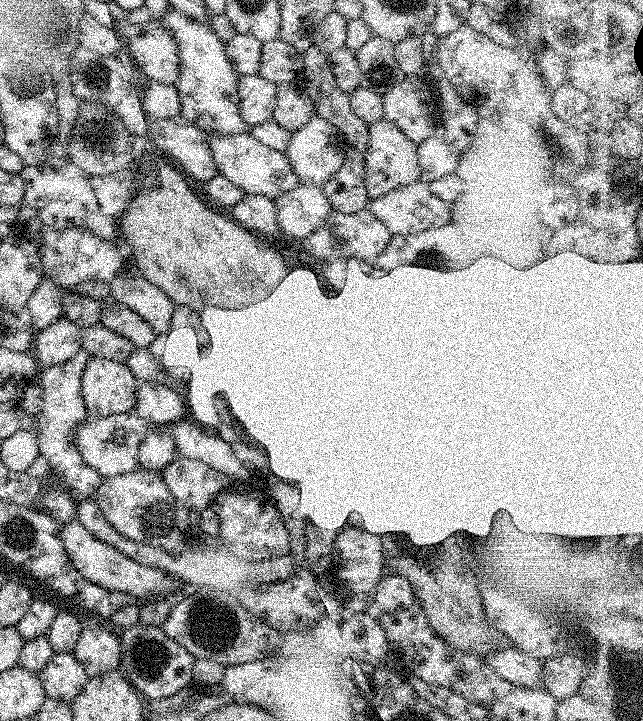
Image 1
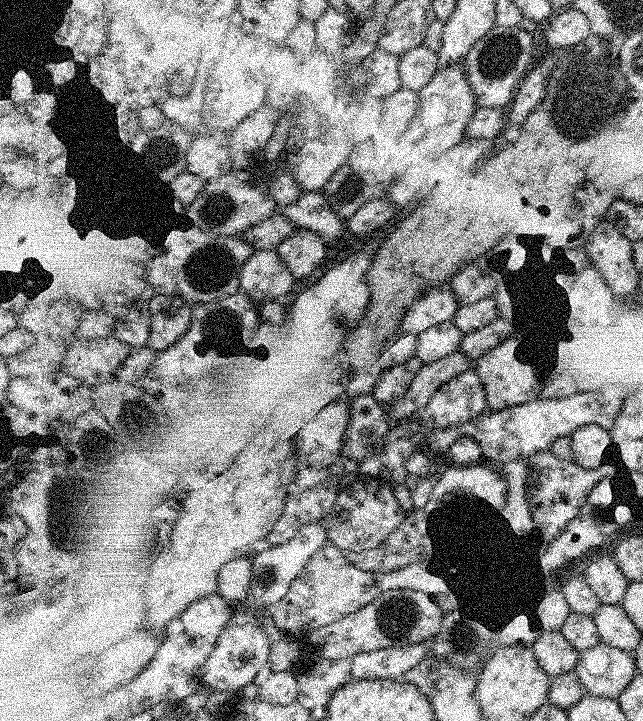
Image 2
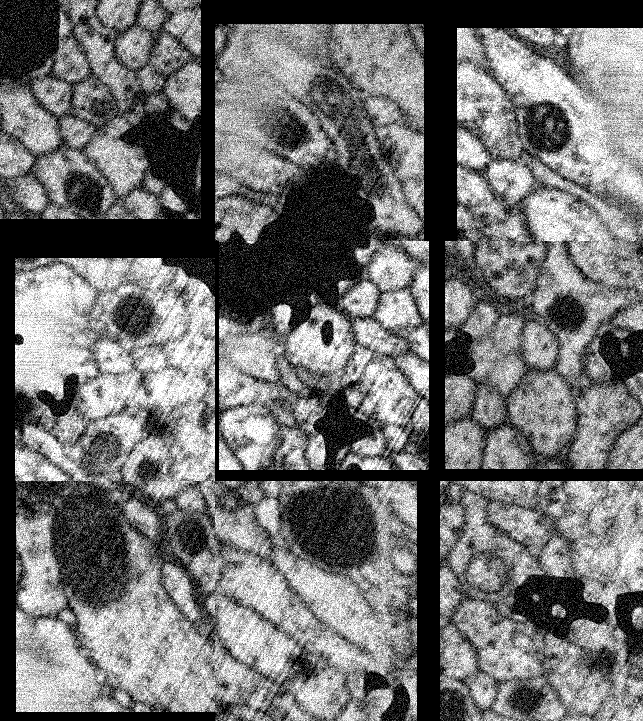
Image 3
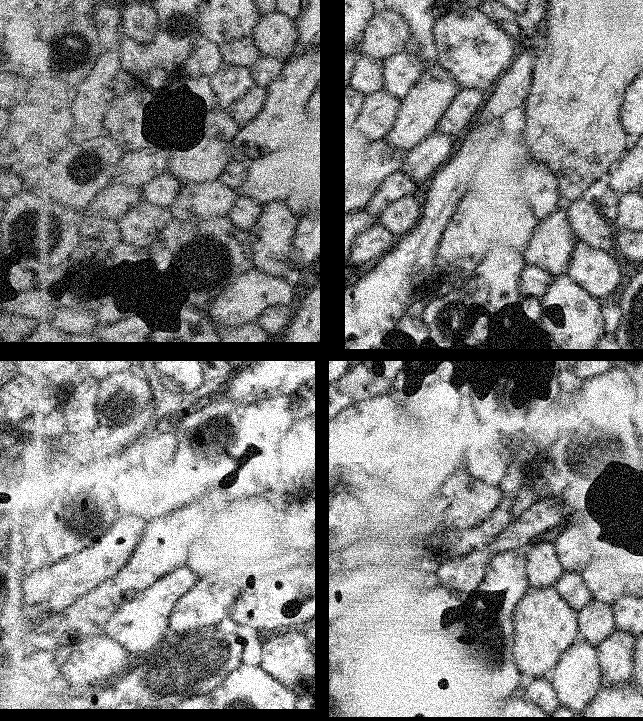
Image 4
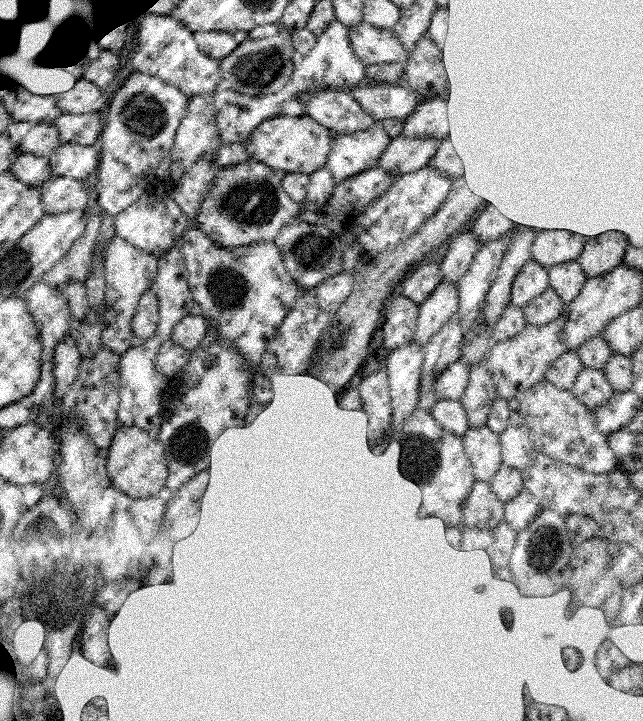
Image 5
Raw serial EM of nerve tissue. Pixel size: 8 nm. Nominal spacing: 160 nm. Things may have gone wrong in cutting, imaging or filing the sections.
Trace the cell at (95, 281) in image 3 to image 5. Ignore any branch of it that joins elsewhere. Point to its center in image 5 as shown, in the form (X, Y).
(482, 509)

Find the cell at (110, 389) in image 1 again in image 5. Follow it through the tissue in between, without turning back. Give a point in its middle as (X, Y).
(297, 145)

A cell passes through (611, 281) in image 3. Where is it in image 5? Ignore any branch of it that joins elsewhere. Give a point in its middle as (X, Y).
(128, 271)

